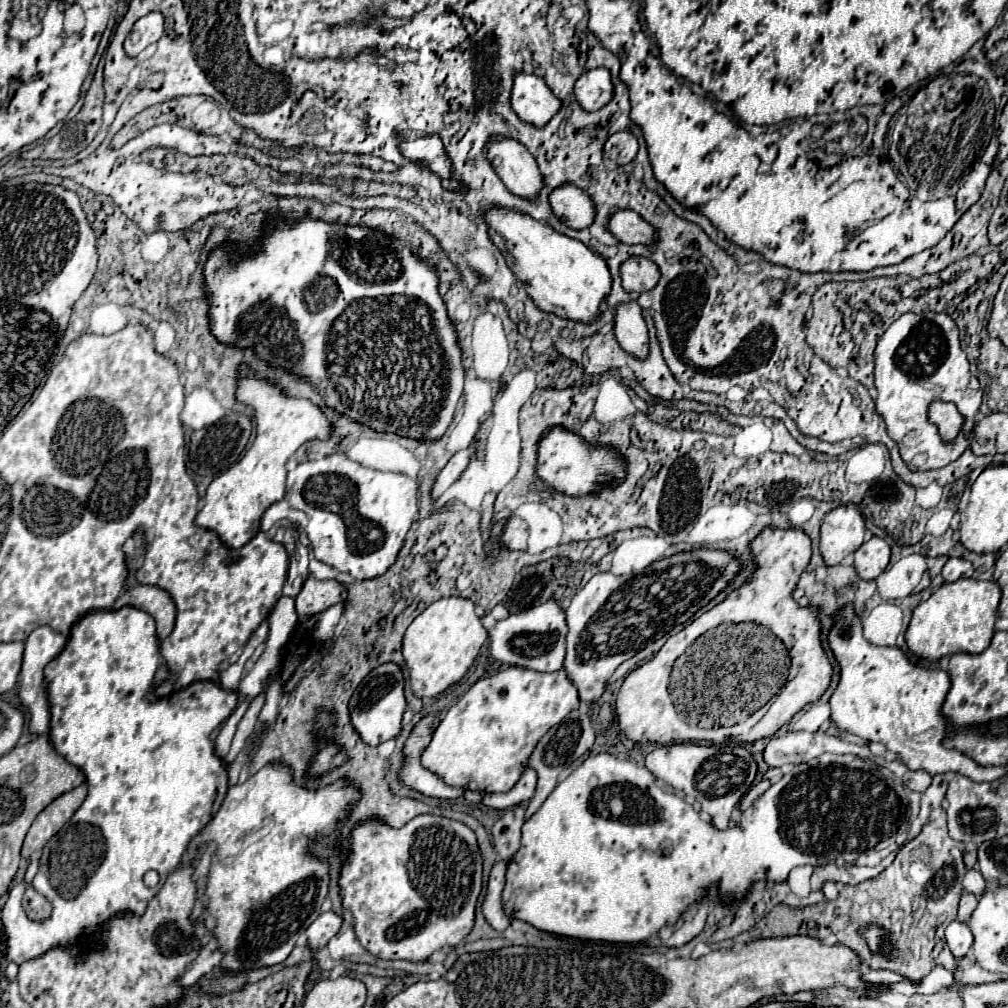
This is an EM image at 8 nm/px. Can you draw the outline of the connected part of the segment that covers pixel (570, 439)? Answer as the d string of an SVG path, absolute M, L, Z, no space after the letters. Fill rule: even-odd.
M553 428L539 444L537 474L545 484L549 484L557 492L583 496L597 490L601 484L613 484L617 480L623 480L625 464L617 450L605 446L589 446L577 434L567 432L563 428Z

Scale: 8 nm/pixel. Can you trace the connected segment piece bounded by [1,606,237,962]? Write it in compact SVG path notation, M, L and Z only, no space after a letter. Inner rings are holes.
M119 608L119 610L91 610L85 616L79 618L79 622L73 624L71 634L67 638L65 648L61 650L61 654L57 654L43 670L43 678L45 678L45 692L49 698L49 712L51 712L51 744L53 750L59 752L61 756L65 756L71 764L75 764L83 774L85 774L85 782L89 788L89 794L85 798L85 802L81 804L81 808L73 814L73 820L69 820L41 850L41 860L39 860L39 872L33 878L33 888L43 894L49 902L51 902L51 916L43 922L31 920L23 906L21 906L21 898L23 898L23 890L25 886L15 886L9 890L7 894L7 902L1 908L1 922L3 922L3 930L5 930L5 940L7 940L7 960L9 962L25 962L25 960L33 960L43 956L47 950L51 948L69 948L75 944L81 944L85 940L85 944L93 944L99 938L99 932L103 928L103 924L109 918L121 916L121 914L135 914L135 916L143 916L147 904L157 896L157 892L161 890L161 886L165 884L167 876L171 872L177 870L183 852L187 850L187 844L193 840L193 836L217 814L225 792L227 792L227 766L225 760L219 758L215 754L213 741L209 739L211 732L223 724L229 714L235 710L237 706L237 692L221 688L221 684L213 682L213 680L199 680L189 684L183 690L173 690L171 696L163 696L161 700L149 702L143 700L147 690L151 688L154 675L161 663L162 659L159 658L159 640L157 640L157 626L153 616L149 616L147 612L141 612L139 608ZM147 870L157 870L159 872L159 884L155 888L147 888L143 884L143 874Z

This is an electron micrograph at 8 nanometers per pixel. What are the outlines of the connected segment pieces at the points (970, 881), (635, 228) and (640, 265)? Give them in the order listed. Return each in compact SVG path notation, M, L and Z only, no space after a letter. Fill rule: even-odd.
M969 870L963 878L963 888L975 896L983 896L987 892L987 882L983 880L979 870Z
M633 210L615 212L609 220L609 230L623 244L653 244L653 240L657 240L657 230L645 224Z
M633 256L621 266L621 278L623 278L623 288L627 292L647 292L653 290L659 282L659 268L653 260L643 258L643 256Z

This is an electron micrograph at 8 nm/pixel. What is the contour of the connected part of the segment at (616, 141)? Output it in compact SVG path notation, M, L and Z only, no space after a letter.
M629 130L613 134L605 142L605 158L613 160L619 166L629 164L635 156L637 156L637 138Z

